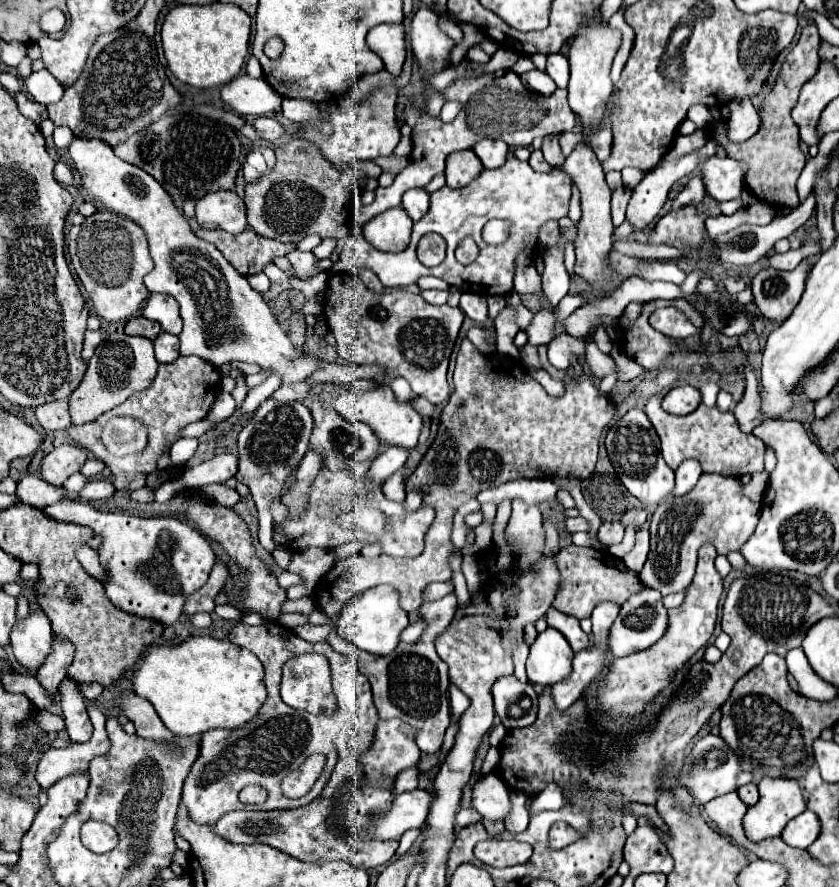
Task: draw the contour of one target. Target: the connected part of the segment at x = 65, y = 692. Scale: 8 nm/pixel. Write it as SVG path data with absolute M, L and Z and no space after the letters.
M67 680L59 686L61 706L63 706L63 718L67 722L67 734L73 742L87 742L93 732L93 724L89 720L83 694L79 694L75 684L67 684Z

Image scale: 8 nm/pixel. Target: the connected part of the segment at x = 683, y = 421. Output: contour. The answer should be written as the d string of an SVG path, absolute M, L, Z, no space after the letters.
M651 396L651 400L645 406L645 412L659 434L661 452L671 470L677 470L679 464L685 462L687 458L695 458L701 464L703 472L707 474L723 474L723 476L739 478L743 474L753 474L763 470L765 444L753 434L743 434L731 410L721 412L717 406L713 408L699 406L695 412L687 416L673 416L673 414L665 414L659 396Z

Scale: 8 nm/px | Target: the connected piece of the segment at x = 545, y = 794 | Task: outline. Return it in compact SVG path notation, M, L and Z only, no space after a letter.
M549 784L537 798L533 798L533 802L531 802L533 812L559 810L561 806L563 806L563 796L561 796L561 794L555 794L555 792L551 790L551 784Z

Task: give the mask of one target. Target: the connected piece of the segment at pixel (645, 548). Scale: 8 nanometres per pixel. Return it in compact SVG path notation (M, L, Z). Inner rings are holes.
M641 526L637 530L637 540L635 540L635 546L629 554L623 556L623 562L629 570L635 570L639 572L647 560L647 554L649 554L649 528L647 526Z

